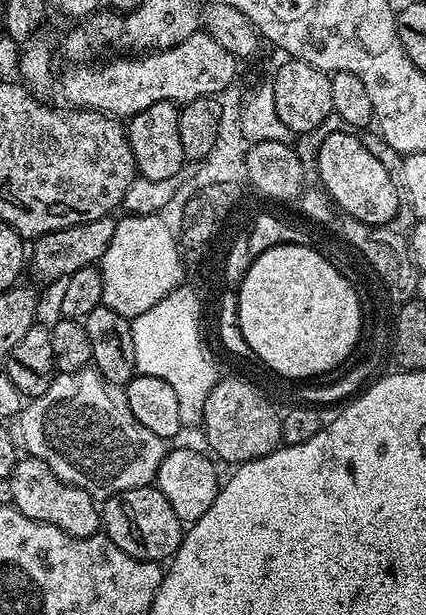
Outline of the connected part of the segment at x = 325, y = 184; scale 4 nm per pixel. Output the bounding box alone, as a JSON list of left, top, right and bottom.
[317,131,401,226]

